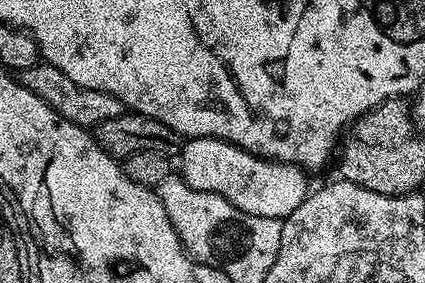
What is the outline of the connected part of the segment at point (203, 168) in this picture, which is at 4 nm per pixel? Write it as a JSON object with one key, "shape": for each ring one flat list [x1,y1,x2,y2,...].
{"shape":[[186,139,180,156,180,176,192,189,224,197,236,209,256,217,284,220,305,201,312,190,307,172,294,163,280,163,253,155,222,139]]}

